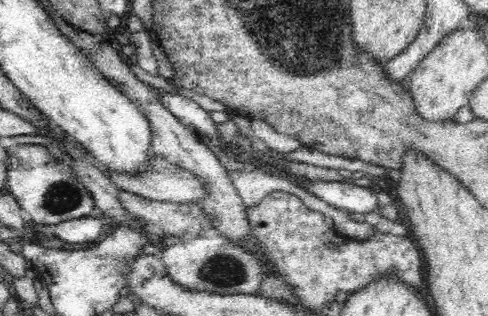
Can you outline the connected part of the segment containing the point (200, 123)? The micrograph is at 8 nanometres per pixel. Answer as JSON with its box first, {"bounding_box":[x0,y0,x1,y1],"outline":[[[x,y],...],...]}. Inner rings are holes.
{"bounding_box":[162,93,223,148],"outline":[[[163,93],[162,95],[164,104],[176,116],[182,118],[184,122],[194,126],[204,136],[204,141],[208,142],[210,146],[216,148],[220,143],[223,143],[217,136],[215,123],[210,118],[210,114],[202,106],[182,94],[173,95],[171,93]]]}

